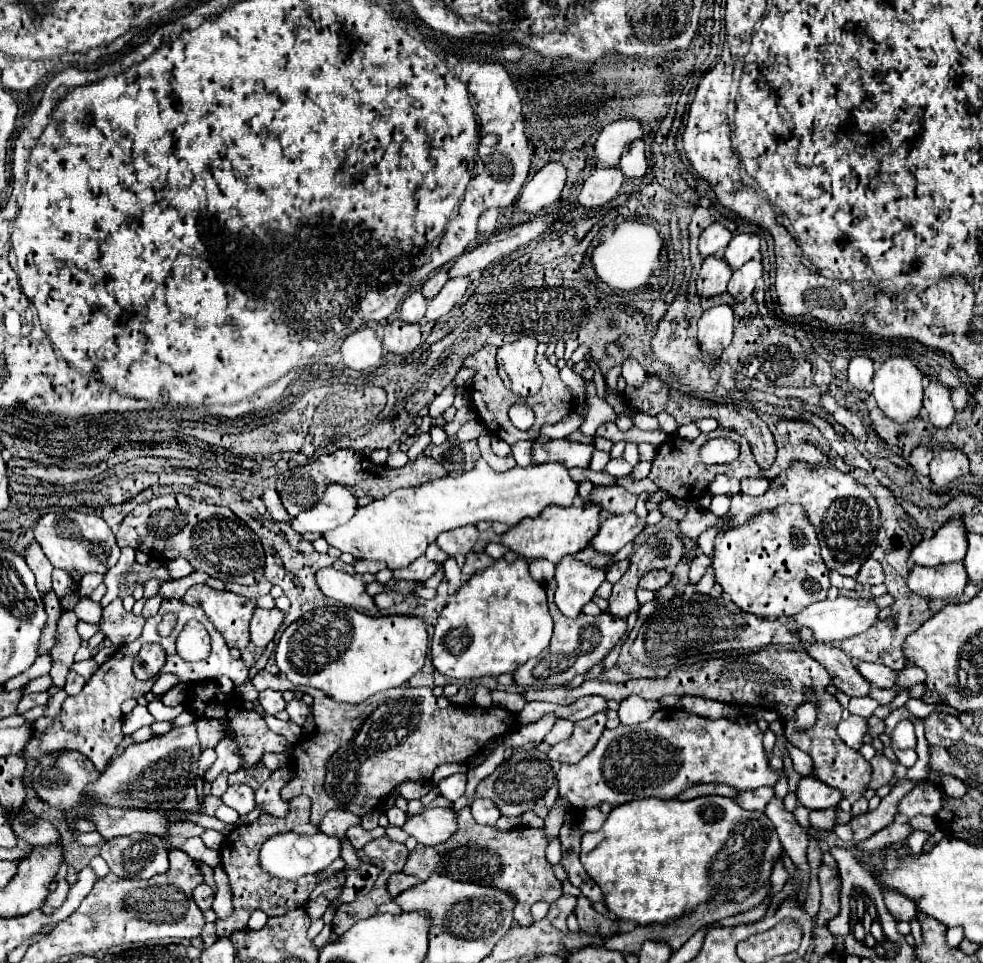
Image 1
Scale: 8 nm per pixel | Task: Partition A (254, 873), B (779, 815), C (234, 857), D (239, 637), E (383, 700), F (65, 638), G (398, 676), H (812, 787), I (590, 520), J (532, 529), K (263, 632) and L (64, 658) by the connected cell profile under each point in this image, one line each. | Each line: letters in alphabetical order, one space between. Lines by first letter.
A C
B
D
E
F L
G
H
I J
K

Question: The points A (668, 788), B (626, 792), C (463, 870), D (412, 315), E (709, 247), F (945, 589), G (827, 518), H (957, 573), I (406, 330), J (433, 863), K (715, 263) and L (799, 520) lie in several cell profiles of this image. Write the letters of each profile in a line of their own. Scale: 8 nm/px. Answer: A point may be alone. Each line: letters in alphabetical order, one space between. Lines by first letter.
A B
C J
D
E
F H
G
I
K
L

